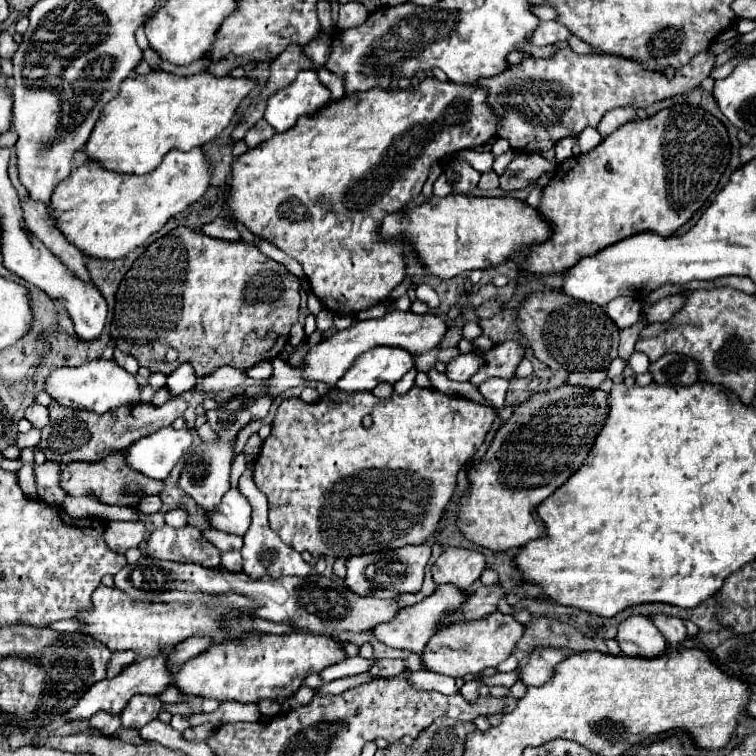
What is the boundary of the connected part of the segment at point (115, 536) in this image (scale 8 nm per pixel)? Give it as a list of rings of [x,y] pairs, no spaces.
[[[108,522],[104,524],[104,542],[112,552],[124,554],[130,546],[138,546],[144,540],[142,522]]]

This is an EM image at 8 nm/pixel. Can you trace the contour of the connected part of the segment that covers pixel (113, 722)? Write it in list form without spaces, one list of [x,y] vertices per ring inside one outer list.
[[[96,714],[96,718],[90,718],[88,720],[88,724],[92,726],[92,728],[96,728],[96,730],[100,730],[102,734],[114,734],[120,726],[120,718],[116,718],[114,714]]]

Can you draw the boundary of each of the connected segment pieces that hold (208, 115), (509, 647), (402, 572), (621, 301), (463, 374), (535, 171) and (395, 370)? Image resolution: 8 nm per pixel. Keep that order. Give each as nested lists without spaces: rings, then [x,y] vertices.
[[[206,70],[186,78],[180,78],[168,72],[150,72],[146,76],[126,78],[120,84],[118,96],[104,106],[98,118],[98,128],[92,130],[88,142],[84,144],[84,152],[90,162],[96,162],[106,170],[114,170],[120,174],[146,174],[152,168],[156,168],[162,162],[164,154],[168,154],[170,150],[176,148],[176,150],[188,152],[216,138],[230,124],[238,104],[242,102],[242,98],[248,96],[248,92],[254,86],[256,82],[248,78],[232,78],[232,76],[216,78]]]
[[[494,612],[480,620],[448,626],[446,630],[440,630],[428,640],[428,646],[422,652],[422,666],[430,672],[446,674],[452,678],[464,678],[472,674],[476,676],[484,668],[496,668],[500,662],[504,662],[522,638],[522,632],[524,626],[520,622],[500,612]]]
[[[404,546],[394,552],[380,552],[380,554],[362,554],[350,556],[346,560],[346,578],[344,584],[354,594],[372,594],[376,598],[394,598],[406,592],[418,592],[424,580],[424,570],[430,560],[430,546]]]
[[[616,298],[606,304],[606,314],[618,324],[618,328],[634,326],[640,320],[640,302],[634,298]]]
[[[464,354],[464,356],[456,356],[448,368],[446,368],[446,376],[450,380],[456,380],[456,382],[466,382],[470,380],[470,376],[478,370],[480,366],[480,358],[476,358],[476,354]]]
[[[520,154],[508,164],[506,172],[500,176],[500,188],[506,192],[522,190],[534,184],[544,172],[552,172],[552,166],[554,164],[540,154]]]
[[[376,346],[360,354],[346,374],[336,382],[336,388],[354,392],[372,392],[378,384],[396,384],[408,370],[414,368],[414,356],[400,348]]]

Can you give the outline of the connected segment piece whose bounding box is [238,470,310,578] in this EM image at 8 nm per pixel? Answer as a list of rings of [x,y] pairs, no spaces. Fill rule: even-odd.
[[[246,470],[240,476],[240,484],[238,490],[242,492],[242,496],[250,502],[252,506],[252,524],[250,530],[244,534],[244,546],[242,546],[242,558],[244,558],[244,574],[248,574],[250,578],[282,578],[282,576],[308,576],[310,572],[310,564],[302,560],[302,556],[292,550],[288,544],[284,544],[280,540],[280,536],[268,526],[268,500],[266,496],[256,488],[256,484],[252,482],[252,470]]]

